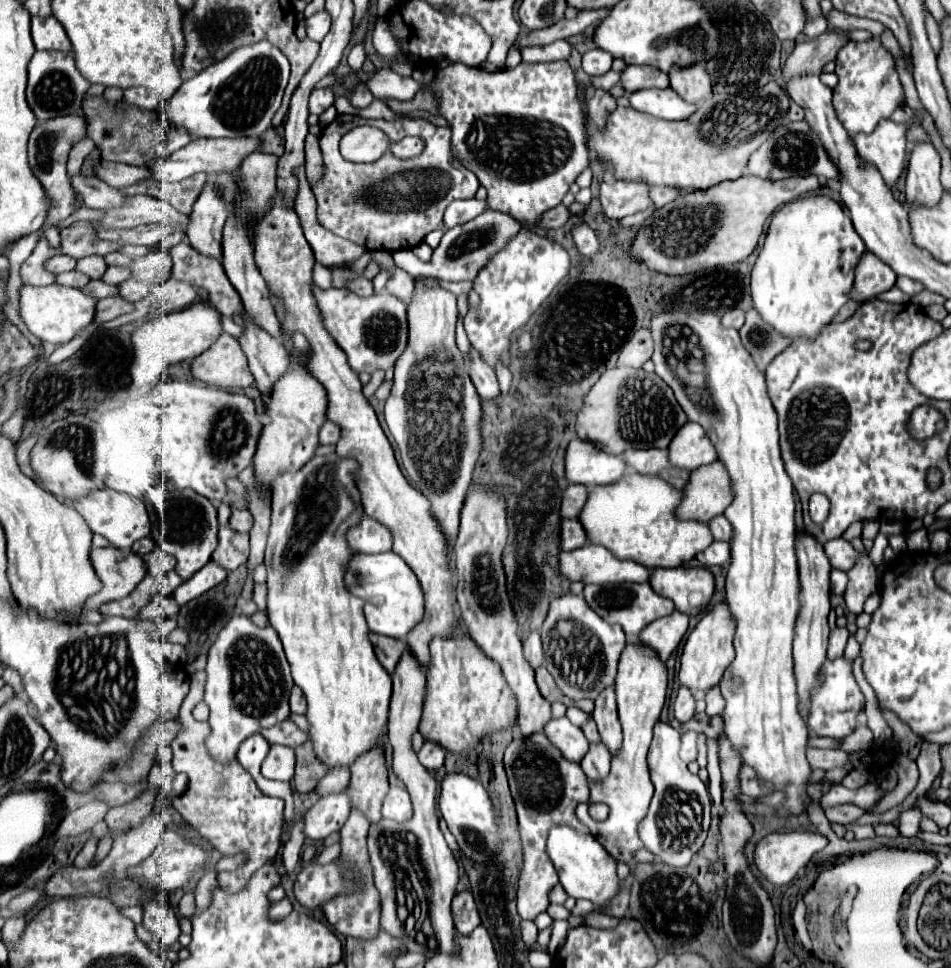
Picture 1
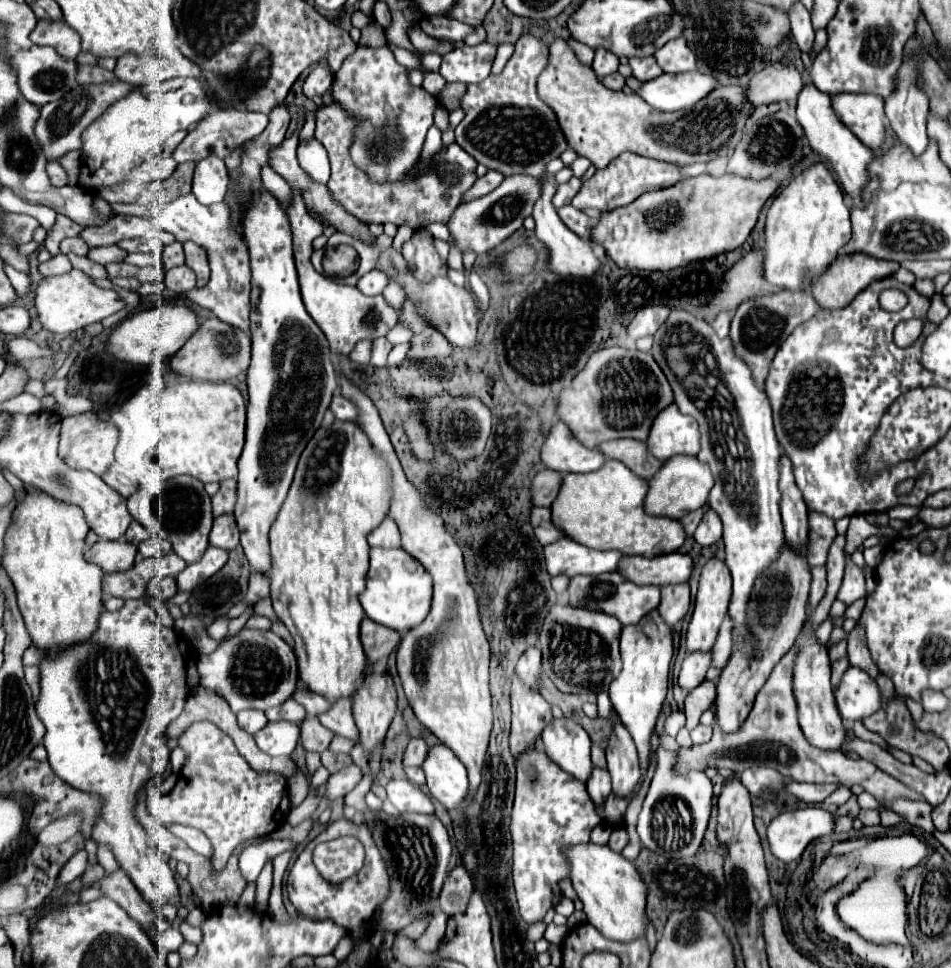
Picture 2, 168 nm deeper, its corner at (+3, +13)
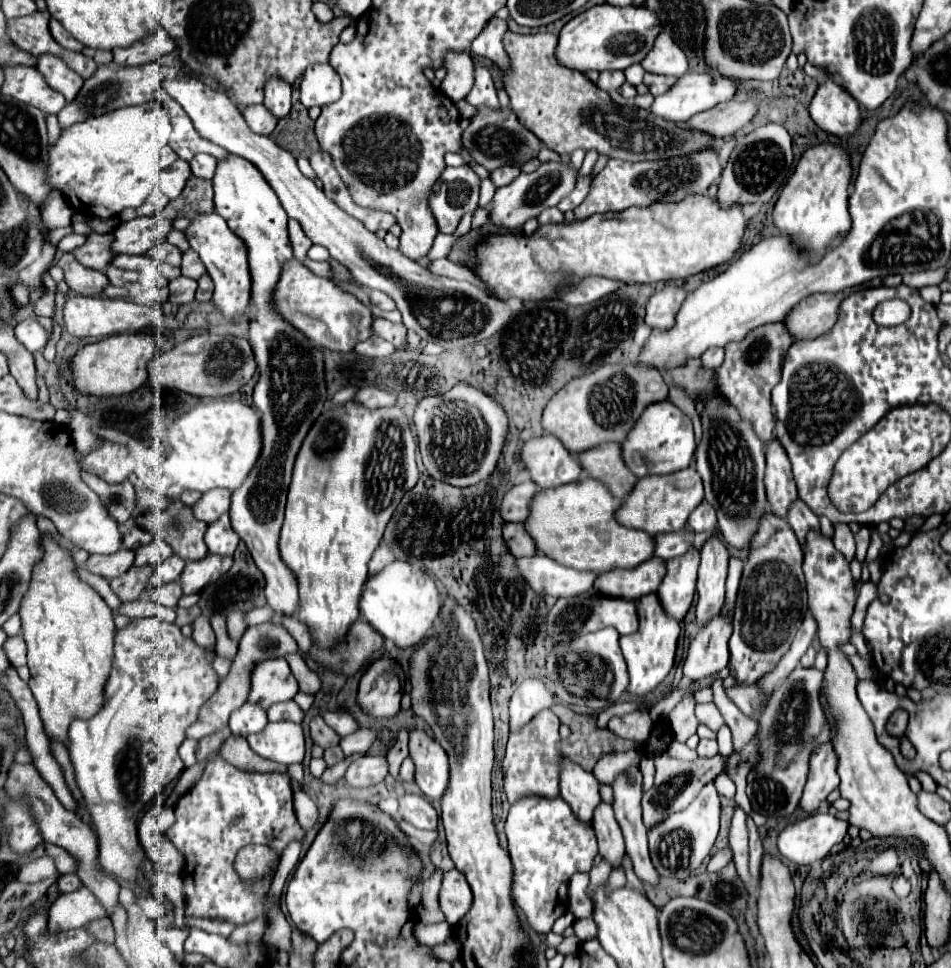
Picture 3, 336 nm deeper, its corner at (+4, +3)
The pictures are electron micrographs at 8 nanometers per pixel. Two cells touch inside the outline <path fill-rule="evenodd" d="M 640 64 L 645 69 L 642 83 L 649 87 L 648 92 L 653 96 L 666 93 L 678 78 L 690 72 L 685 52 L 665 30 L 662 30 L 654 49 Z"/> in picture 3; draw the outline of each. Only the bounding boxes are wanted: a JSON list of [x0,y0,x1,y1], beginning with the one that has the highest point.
[[640,30,690,78],[642,72,678,96]]

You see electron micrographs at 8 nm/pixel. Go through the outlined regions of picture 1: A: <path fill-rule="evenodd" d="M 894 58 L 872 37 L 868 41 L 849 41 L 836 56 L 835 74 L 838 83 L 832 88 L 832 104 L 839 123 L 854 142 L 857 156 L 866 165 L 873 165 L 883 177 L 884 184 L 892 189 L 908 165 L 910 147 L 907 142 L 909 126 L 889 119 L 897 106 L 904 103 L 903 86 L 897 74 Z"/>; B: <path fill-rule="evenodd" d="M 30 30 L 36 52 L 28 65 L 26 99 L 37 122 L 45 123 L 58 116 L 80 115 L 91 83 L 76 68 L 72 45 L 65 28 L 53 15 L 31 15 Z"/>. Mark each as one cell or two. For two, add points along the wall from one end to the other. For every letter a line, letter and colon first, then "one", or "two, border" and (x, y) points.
A: two, border (888, 119), (883, 118), (869, 133), (860, 132), (852, 140)
B: two, border (36, 50), (59, 49), (71, 51)

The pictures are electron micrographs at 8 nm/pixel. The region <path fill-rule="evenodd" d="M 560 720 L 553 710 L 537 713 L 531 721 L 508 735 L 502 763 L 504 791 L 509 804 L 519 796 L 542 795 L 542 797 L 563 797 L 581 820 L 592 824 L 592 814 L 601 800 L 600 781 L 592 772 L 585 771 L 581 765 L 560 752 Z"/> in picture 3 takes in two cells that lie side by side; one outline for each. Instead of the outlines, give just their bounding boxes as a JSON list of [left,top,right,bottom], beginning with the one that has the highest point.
[[502,710,562,804],[559,754,601,824]]

